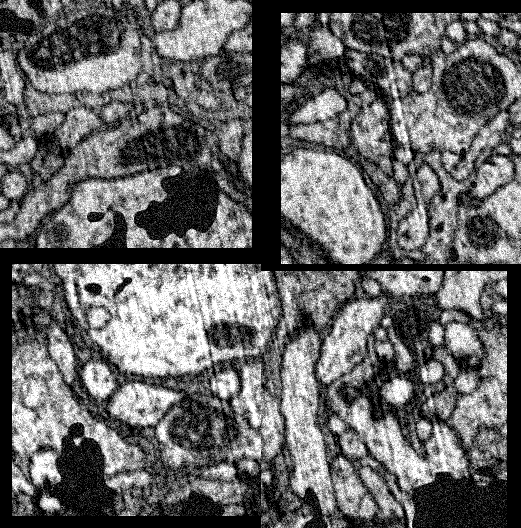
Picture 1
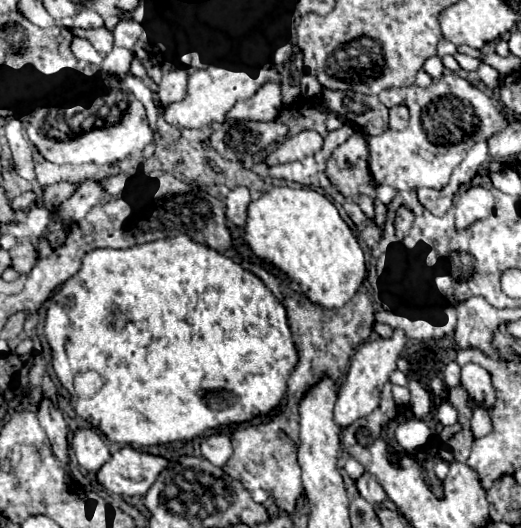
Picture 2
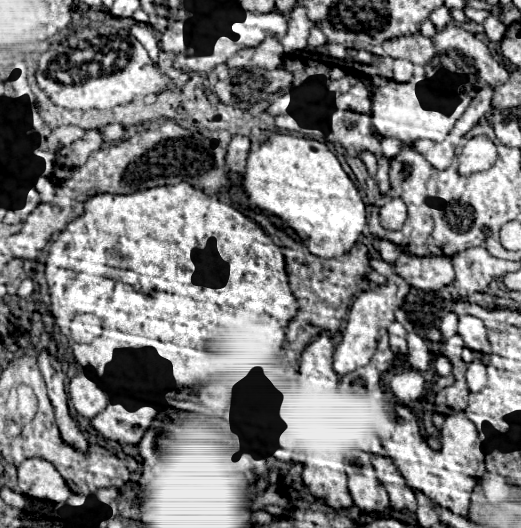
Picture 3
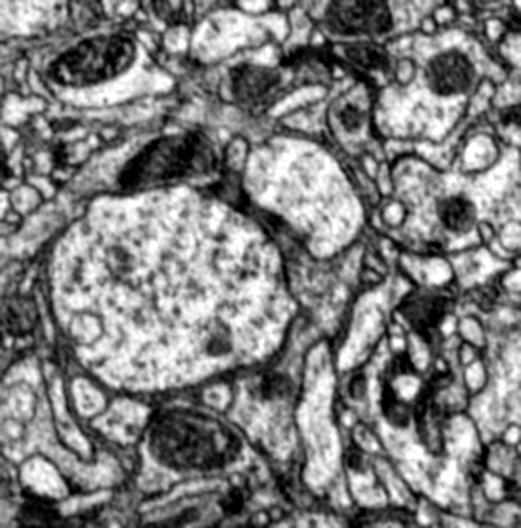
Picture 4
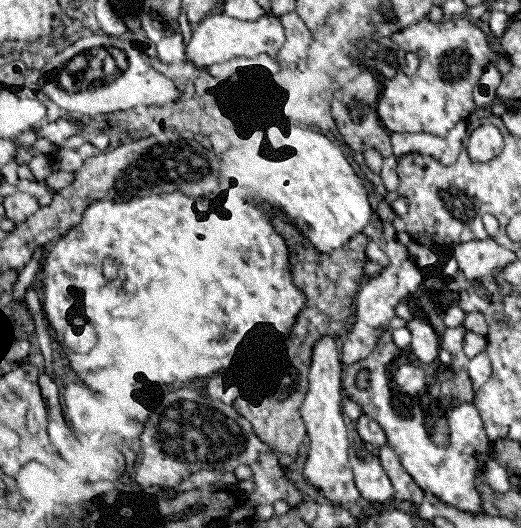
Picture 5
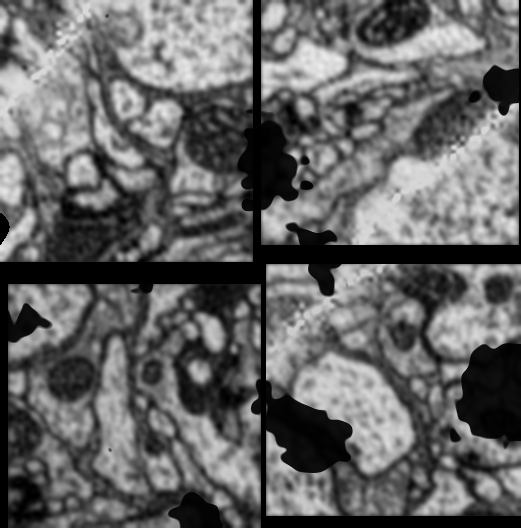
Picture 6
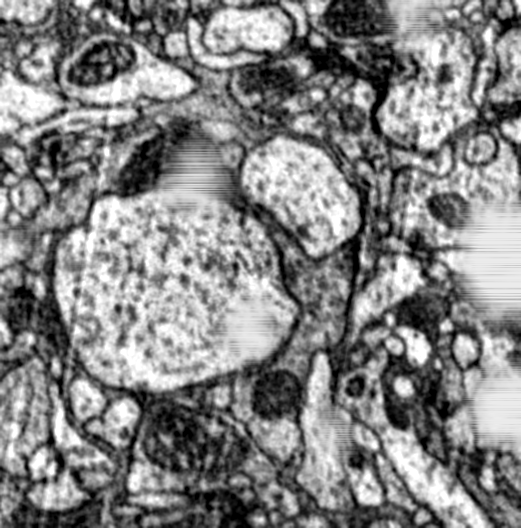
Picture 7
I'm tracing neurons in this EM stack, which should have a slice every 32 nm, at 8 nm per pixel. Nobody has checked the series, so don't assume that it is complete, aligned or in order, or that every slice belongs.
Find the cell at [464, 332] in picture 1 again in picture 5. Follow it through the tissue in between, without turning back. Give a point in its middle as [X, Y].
[475, 321]

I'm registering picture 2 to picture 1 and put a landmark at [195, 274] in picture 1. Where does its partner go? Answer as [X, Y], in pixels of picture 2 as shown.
[184, 340]

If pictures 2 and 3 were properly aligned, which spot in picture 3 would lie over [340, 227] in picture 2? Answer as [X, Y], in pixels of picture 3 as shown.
[341, 177]

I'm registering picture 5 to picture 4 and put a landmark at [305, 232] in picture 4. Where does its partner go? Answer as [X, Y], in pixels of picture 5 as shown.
[310, 224]

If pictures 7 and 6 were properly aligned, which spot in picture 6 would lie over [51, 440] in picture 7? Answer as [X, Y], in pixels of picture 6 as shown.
[91, 141]

